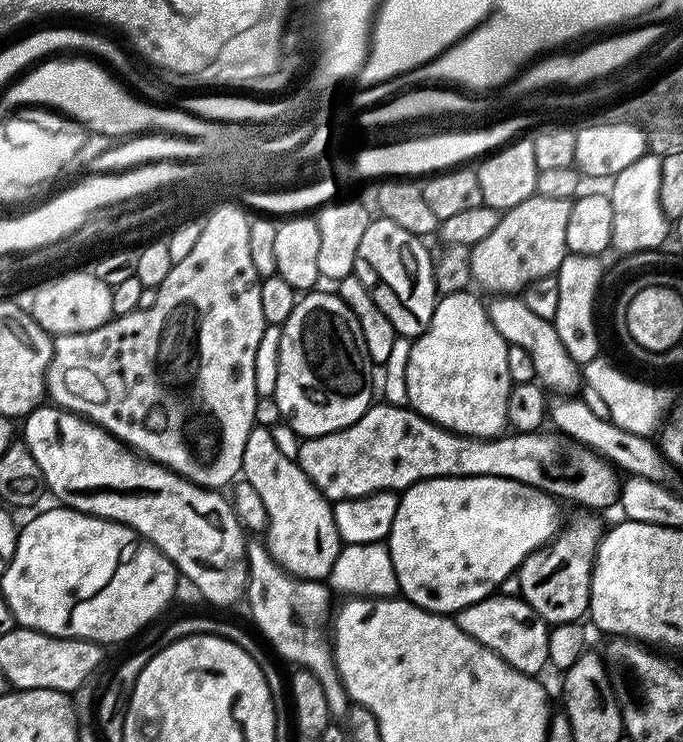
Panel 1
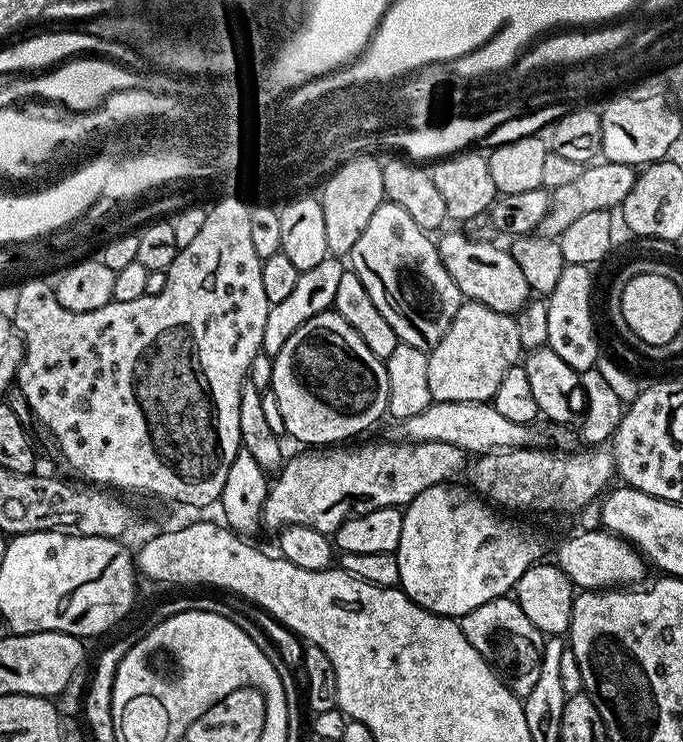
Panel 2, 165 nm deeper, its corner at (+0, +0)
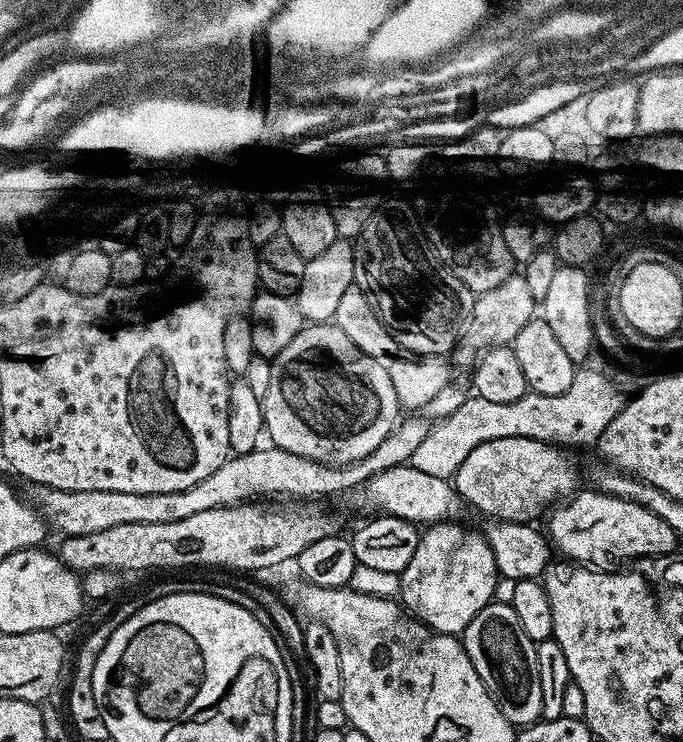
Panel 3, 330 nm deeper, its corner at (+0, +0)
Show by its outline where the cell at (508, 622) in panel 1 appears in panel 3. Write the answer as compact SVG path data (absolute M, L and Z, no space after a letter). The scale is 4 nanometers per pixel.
M493 602L478 610L464 628L462 643L474 670L478 670L478 678L482 678L482 686L486 686L504 717L513 726L537 723L542 717L537 641L522 630L522 622L518 622L518 614L514 614L512 605Z

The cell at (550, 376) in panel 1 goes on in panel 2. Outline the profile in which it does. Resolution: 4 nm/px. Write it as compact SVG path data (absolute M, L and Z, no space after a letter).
M445 231L444 237L438 240L440 260L446 266L450 278L458 286L461 297L469 301L485 304L490 310L515 314L528 303L530 289L518 262L514 262L507 247L499 248L488 240L475 240L464 232Z

